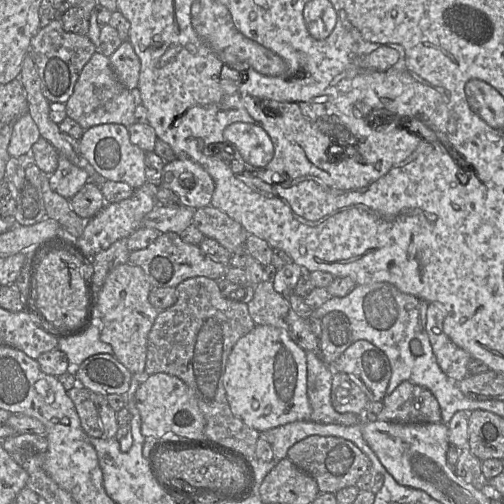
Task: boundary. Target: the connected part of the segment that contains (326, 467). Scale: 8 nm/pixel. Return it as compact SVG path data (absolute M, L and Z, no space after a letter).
M308 436L291 446L287 457L301 470L313 477L320 493L334 493L356 485L362 475L368 472L371 462L353 442L335 436Z

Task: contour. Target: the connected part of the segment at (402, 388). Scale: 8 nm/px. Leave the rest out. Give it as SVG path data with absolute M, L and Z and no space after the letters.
M404 381L383 399L378 421L405 424L442 422L440 405L433 393L423 386Z

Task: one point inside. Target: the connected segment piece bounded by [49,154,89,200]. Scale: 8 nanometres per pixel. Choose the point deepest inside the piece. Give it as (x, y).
(67, 180)

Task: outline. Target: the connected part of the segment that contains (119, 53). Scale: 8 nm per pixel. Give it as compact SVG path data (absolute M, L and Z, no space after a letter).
M123 41L109 60L116 77L127 89L138 88L141 62L130 41Z

